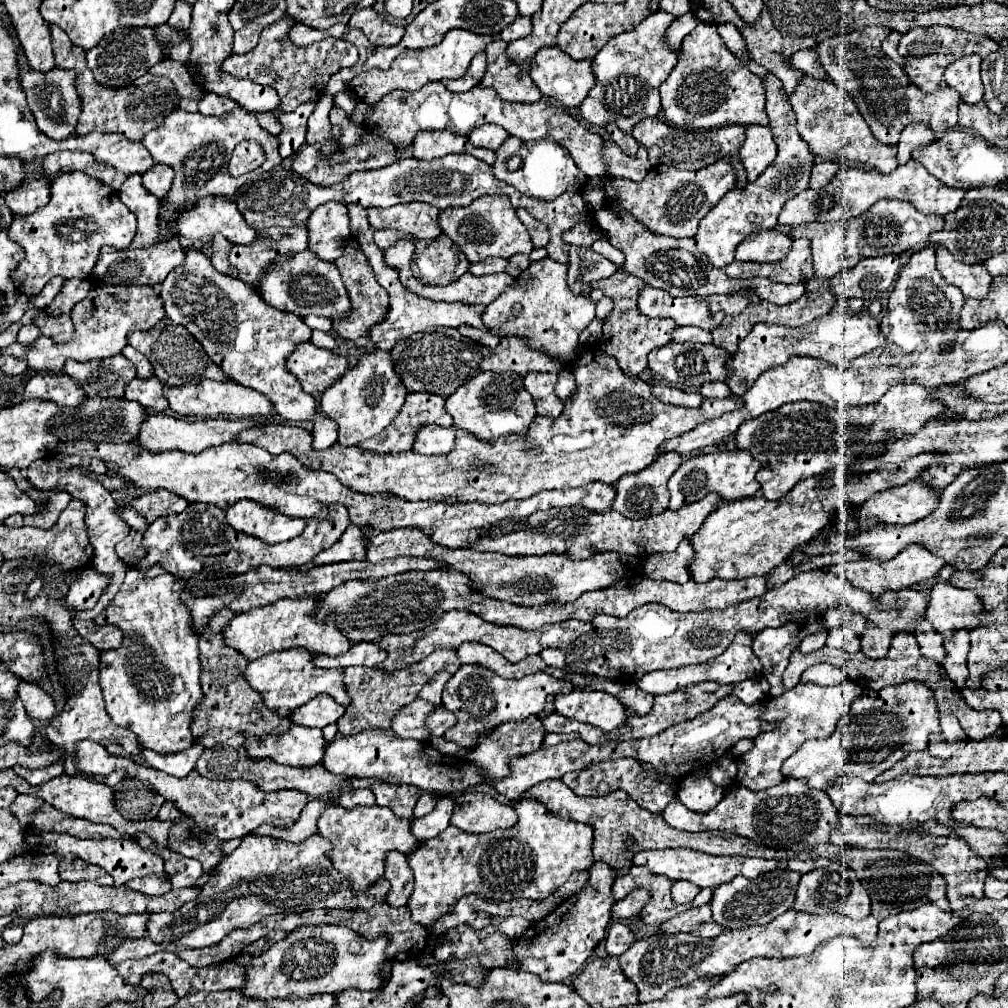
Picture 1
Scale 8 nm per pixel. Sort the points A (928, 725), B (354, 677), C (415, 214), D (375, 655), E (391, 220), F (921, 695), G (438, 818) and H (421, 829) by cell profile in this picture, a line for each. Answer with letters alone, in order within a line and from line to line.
A F
B
C E
D
G H

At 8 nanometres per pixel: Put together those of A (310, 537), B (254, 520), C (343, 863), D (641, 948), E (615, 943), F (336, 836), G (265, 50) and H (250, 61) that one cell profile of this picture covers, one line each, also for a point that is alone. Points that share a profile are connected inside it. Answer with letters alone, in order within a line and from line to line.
A
B
C F
D
E
G H

